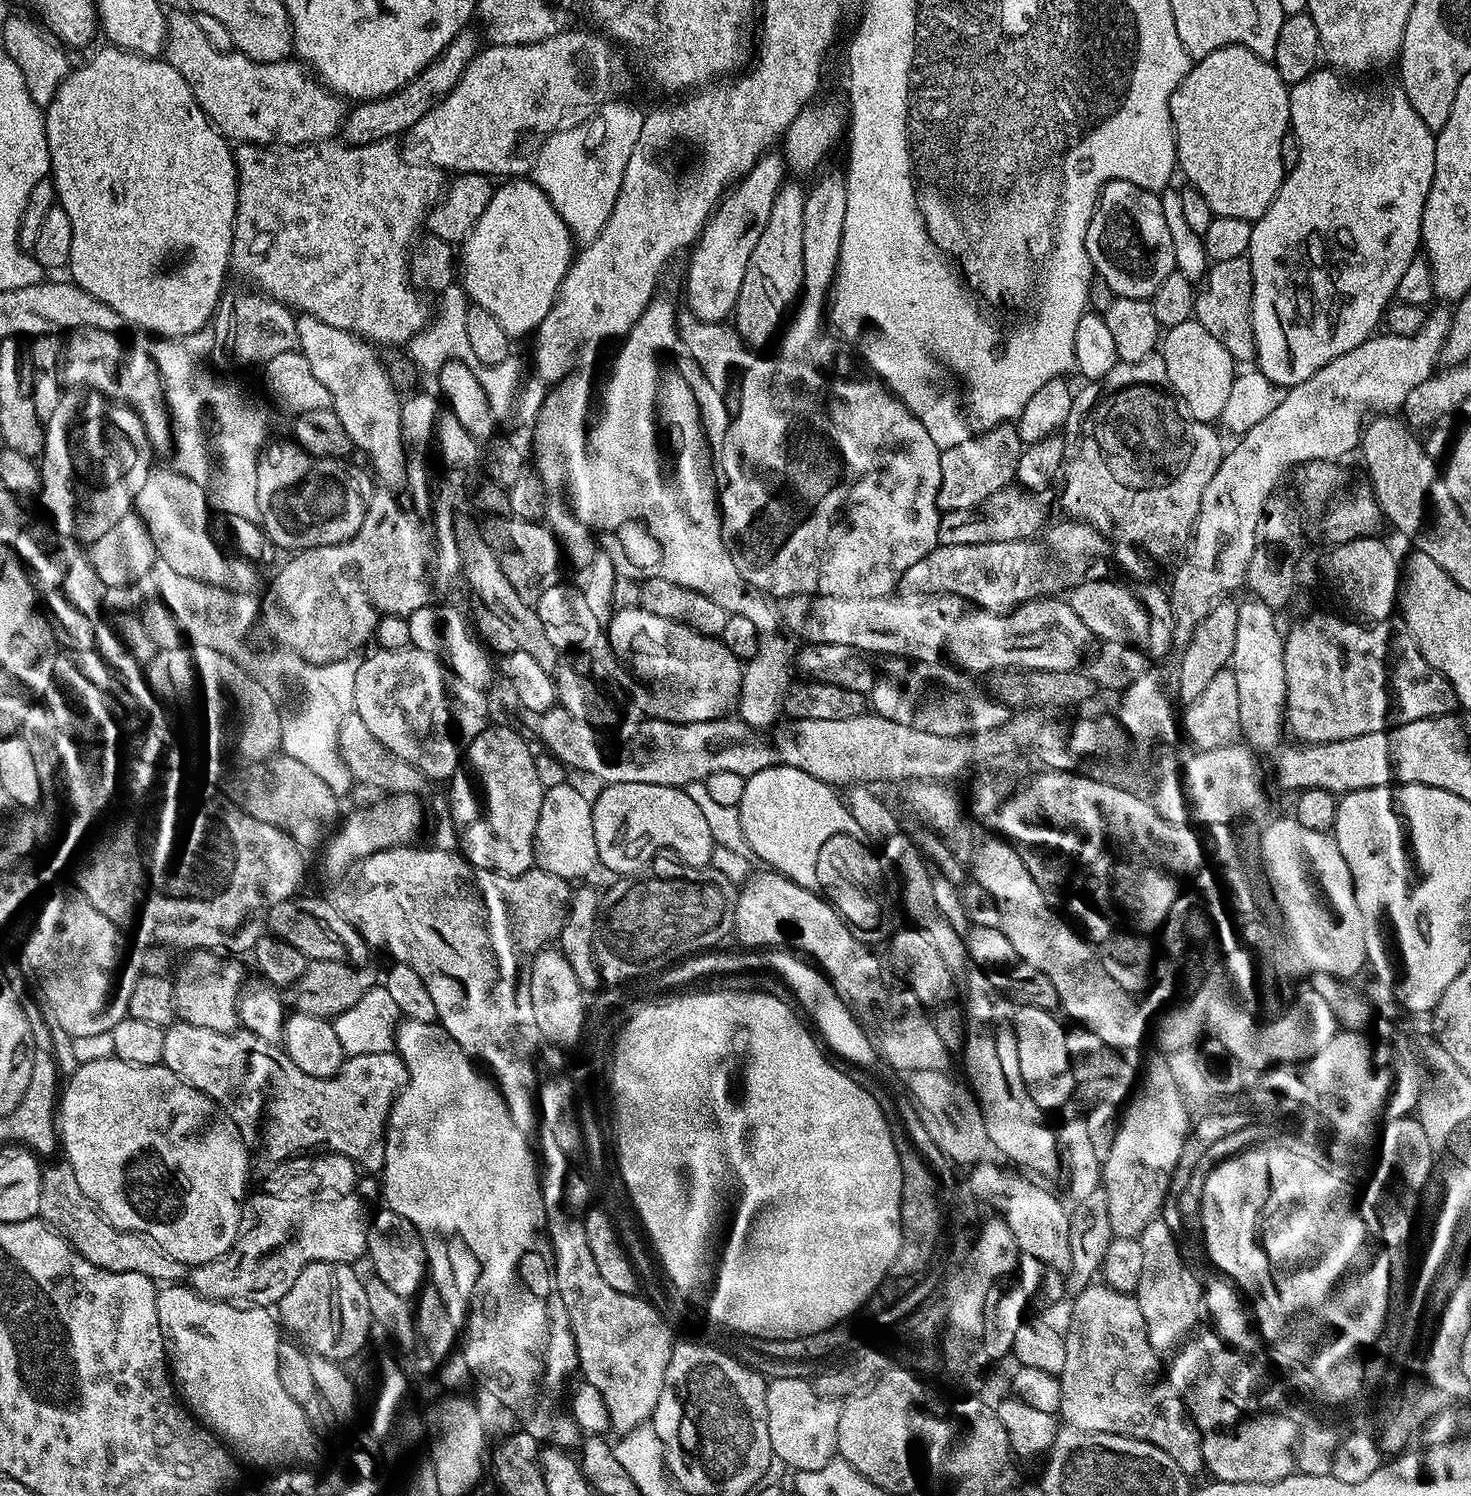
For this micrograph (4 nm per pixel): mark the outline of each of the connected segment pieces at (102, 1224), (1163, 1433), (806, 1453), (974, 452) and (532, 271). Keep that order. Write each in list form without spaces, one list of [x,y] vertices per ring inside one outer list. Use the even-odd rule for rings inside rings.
[[[60,1158],[57,1164],[52,1164],[49,1168],[47,1165],[43,1173],[39,1219],[64,1237],[75,1252],[86,1258],[86,1262],[94,1262],[94,1266],[102,1270],[146,1274],[146,1278],[164,1286],[185,1279],[186,1266],[170,1258],[170,1254],[166,1254],[166,1250],[162,1250],[162,1246],[154,1242],[154,1238],[146,1238],[146,1234],[115,1228],[104,1220],[90,1202],[90,1198],[82,1194],[82,1186],[78,1186],[78,1178],[74,1178],[74,1170],[68,1165],[67,1159]]]
[[[1093,1282],[1075,1293],[1073,1300],[1072,1317],[1064,1332],[1066,1362],[1059,1374],[1059,1419],[1080,1432],[1133,1436],[1150,1442],[1170,1454],[1188,1477],[1203,1473],[1200,1431],[1180,1395],[1162,1378],[1162,1360],[1150,1346],[1146,1318],[1142,1318],[1142,1306],[1135,1295]]]
[[[798,1377],[768,1380],[766,1426],[770,1426],[770,1446],[777,1461],[789,1464],[796,1472],[822,1470],[837,1455],[840,1404],[816,1393],[807,1379]]]
[[[1011,423],[1000,424],[981,436],[972,436],[958,446],[943,449],[940,454],[942,486],[938,490],[941,513],[973,508],[978,502],[986,502],[990,494],[998,494],[998,490],[1009,487],[1016,479],[1021,451],[1020,433]]]
[[[512,178],[493,191],[482,218],[472,227],[472,232],[462,242],[458,252],[458,280],[464,292],[475,307],[494,314],[498,326],[506,330],[509,338],[516,336],[531,337],[536,328],[550,314],[558,290],[566,278],[568,268],[574,259],[572,232],[562,222],[556,207],[551,204],[538,185],[528,178]]]

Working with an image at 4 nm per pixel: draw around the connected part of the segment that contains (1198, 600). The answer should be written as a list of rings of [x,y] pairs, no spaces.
[[[1447,307],[1435,308],[1425,315],[1423,326],[1412,336],[1373,334],[1366,342],[1354,346],[1354,350],[1338,354],[1334,362],[1326,362],[1326,366],[1322,366],[1318,374],[1310,374],[1306,382],[1298,382],[1298,386],[1287,389],[1281,395],[1278,406],[1274,406],[1274,410],[1270,410],[1270,414],[1266,414],[1262,422],[1243,432],[1237,439],[1240,441],[1233,448],[1231,445],[1225,451],[1214,478],[1210,478],[1210,482],[1206,482],[1206,490],[1202,490],[1194,535],[1183,553],[1184,561],[1177,566],[1172,584],[1168,588],[1170,610],[1174,610],[1173,649],[1183,650],[1190,642],[1198,622],[1202,622],[1202,618],[1210,614],[1217,602],[1231,597],[1231,592],[1243,585],[1246,566],[1250,566],[1250,554],[1254,552],[1256,545],[1258,518],[1262,518],[1264,503],[1277,491],[1276,483],[1279,482],[1280,475],[1288,467],[1291,469],[1293,466],[1303,466],[1314,460],[1337,462],[1336,460],[1350,455],[1352,451],[1355,453],[1361,447],[1361,432],[1369,417],[1373,414],[1399,413],[1406,402],[1406,394],[1410,394],[1414,386],[1426,382],[1434,375],[1444,339],[1452,325],[1451,311]]]

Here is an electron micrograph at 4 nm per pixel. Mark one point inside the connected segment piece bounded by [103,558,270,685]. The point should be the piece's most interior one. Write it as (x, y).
(210, 616)

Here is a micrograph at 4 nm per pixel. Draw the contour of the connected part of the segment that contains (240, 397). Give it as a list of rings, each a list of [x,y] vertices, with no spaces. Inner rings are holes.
[[[211,327],[157,344],[154,359],[164,380],[164,400],[172,417],[176,471],[202,486],[209,509],[259,521],[258,462],[270,440],[267,410],[242,385],[231,384],[208,369]]]

